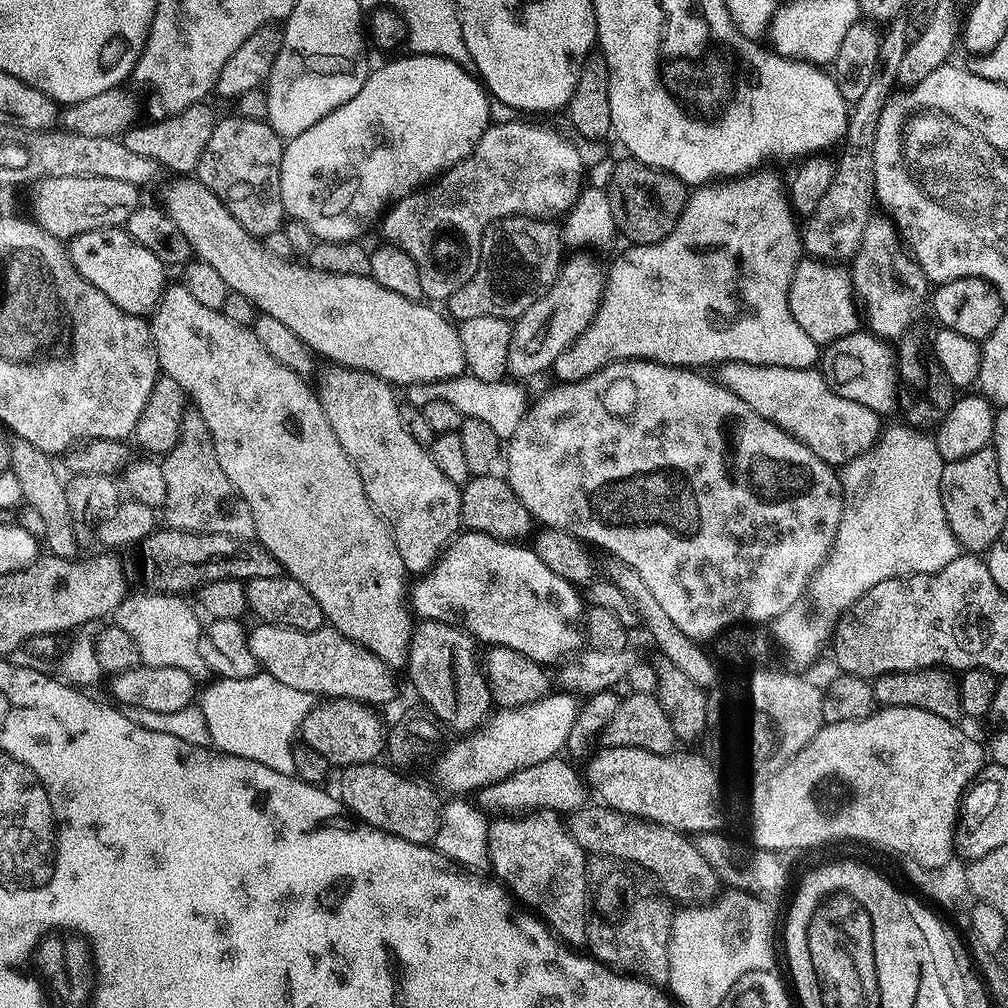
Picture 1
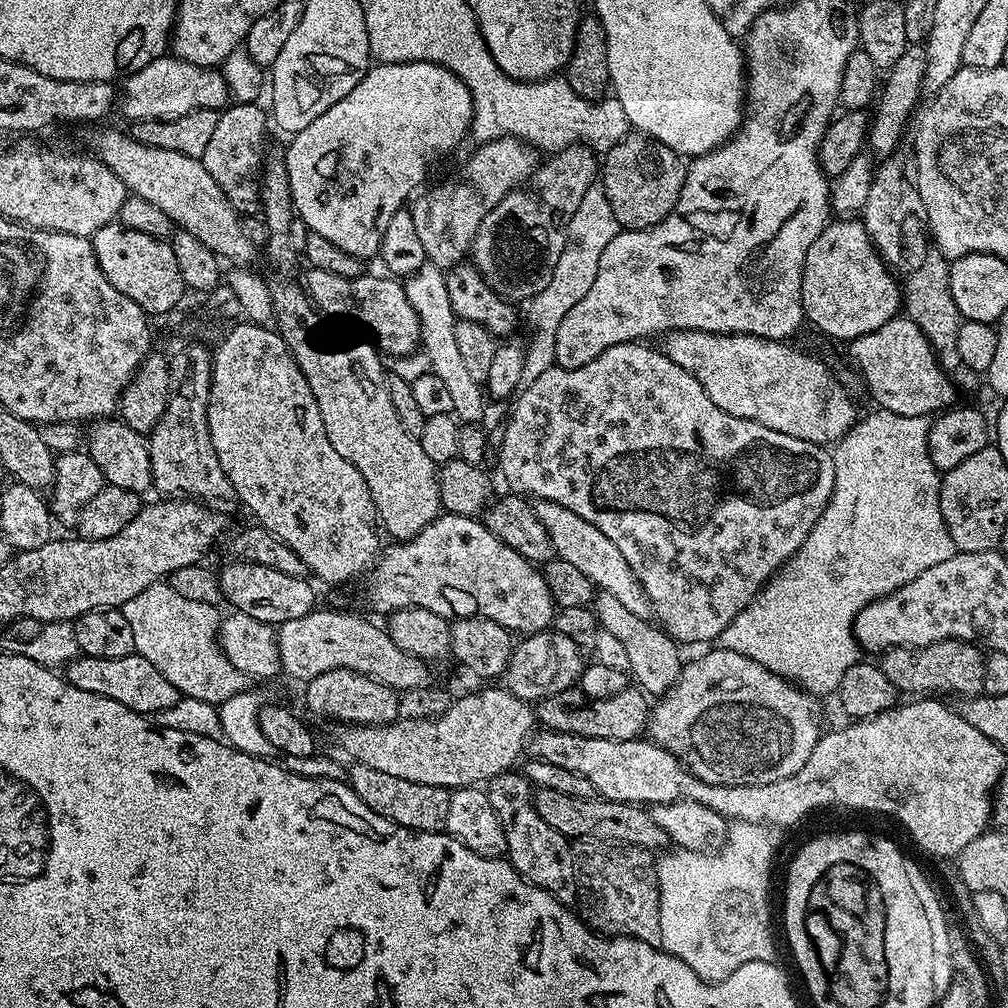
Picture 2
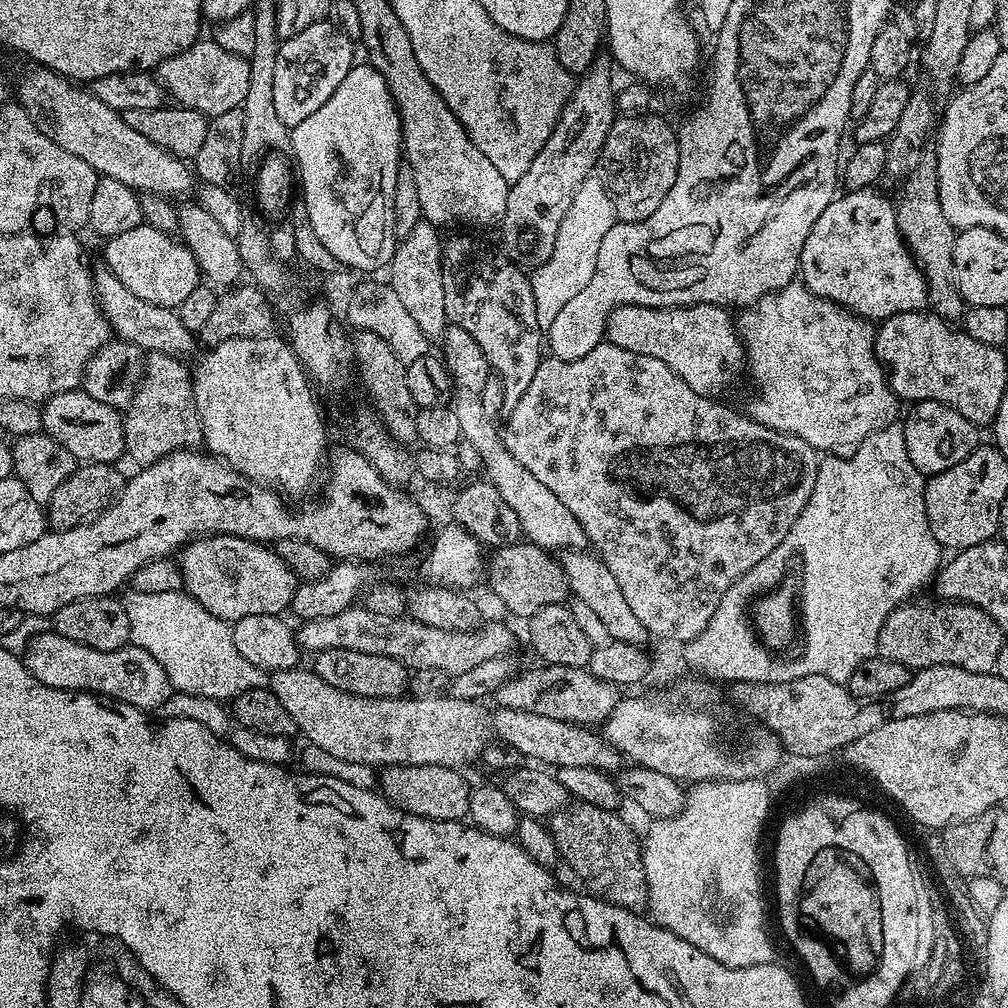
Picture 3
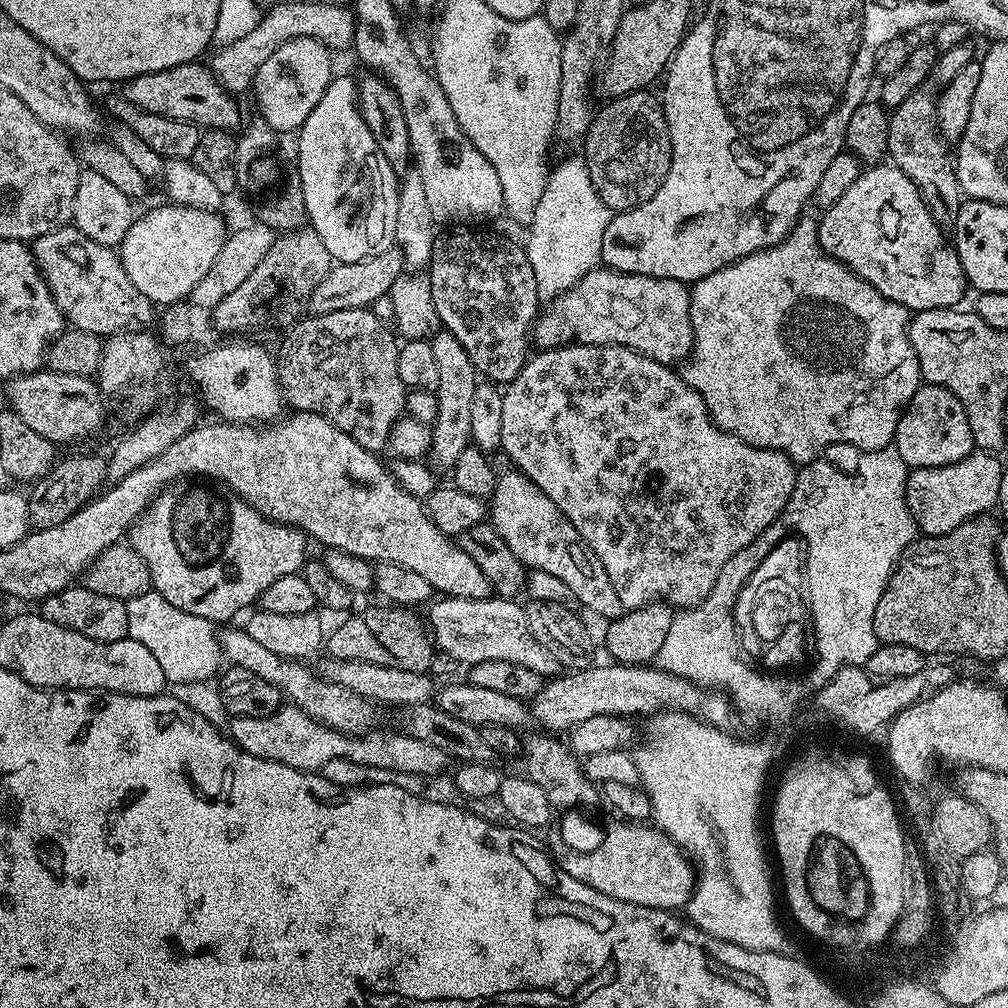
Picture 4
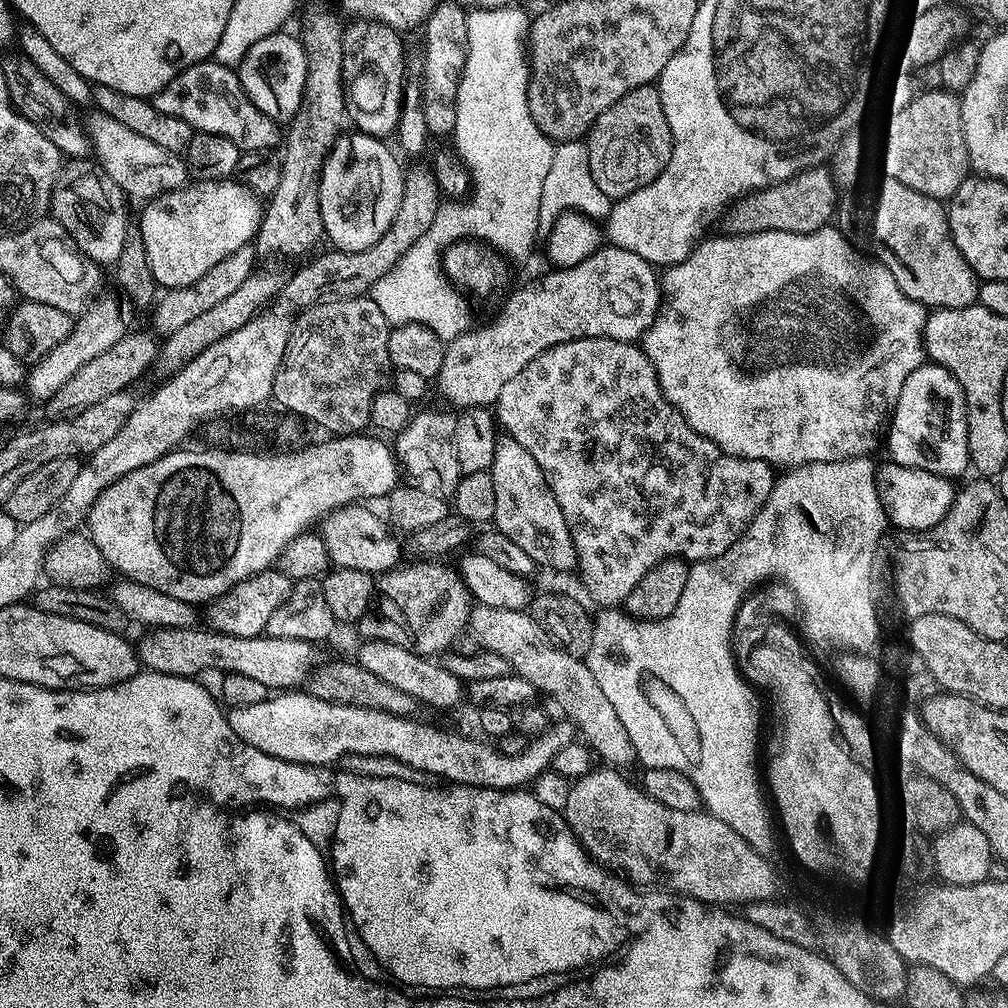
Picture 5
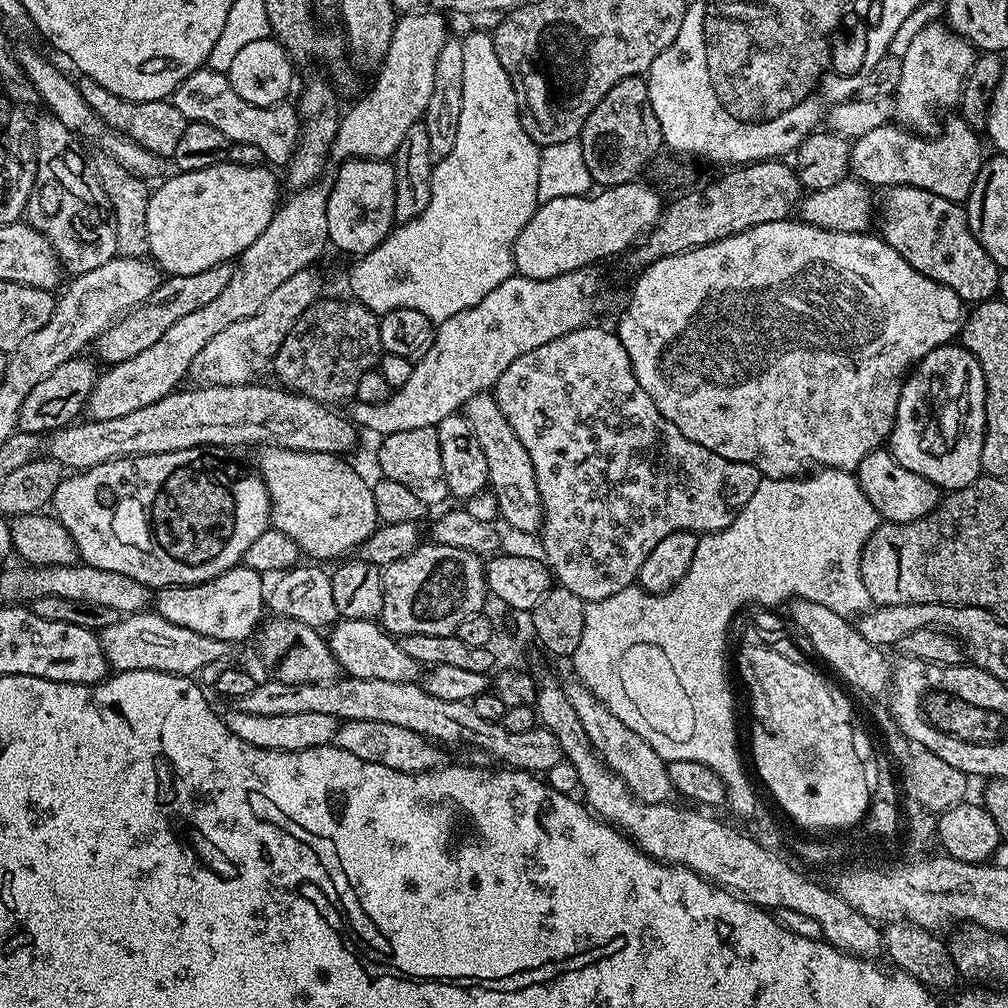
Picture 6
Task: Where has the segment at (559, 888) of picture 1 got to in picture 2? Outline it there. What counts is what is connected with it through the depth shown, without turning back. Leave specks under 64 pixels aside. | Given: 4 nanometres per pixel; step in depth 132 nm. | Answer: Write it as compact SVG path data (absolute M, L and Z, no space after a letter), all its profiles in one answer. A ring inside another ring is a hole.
M509 770L491 776L486 782L486 791L490 806L494 806L494 814L498 814L506 834L508 863L514 866L523 880L546 890L551 896L557 896L564 904L571 905L578 896L576 859L572 856L572 844L569 837L558 834L554 826L546 826L546 822L538 818L538 810L532 801L534 788L528 777L523 771Z

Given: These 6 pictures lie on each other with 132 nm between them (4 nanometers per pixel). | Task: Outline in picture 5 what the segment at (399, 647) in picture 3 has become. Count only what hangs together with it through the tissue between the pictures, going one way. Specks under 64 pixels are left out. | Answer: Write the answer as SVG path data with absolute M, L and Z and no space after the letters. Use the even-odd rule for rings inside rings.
M481 604L469 611L466 632L472 637L477 649L502 654L502 658L510 662L515 675L526 678L526 682L535 686L539 693L553 696L564 711L561 713L576 725L583 743L599 759L600 756L604 759L601 761L612 762L616 756L615 763L620 765L633 759L632 743L626 728L622 722L618 722L614 705L607 700L594 674L590 674L587 663L581 657L571 656L566 654L566 650L557 648L527 611L498 610Z

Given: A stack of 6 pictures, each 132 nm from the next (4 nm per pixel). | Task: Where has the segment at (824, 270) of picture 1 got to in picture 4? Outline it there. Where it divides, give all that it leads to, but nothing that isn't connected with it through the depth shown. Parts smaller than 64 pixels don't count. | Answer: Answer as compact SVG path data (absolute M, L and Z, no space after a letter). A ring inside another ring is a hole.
M881 162L868 166L861 171L860 177L834 202L834 206L823 209L816 225L816 236L820 240L820 248L838 262L847 266L855 276L861 276L878 294L887 300L898 302L909 313L915 314L934 310L935 308L954 308L961 302L966 289L962 262L958 258L955 247L946 237L945 229L933 218L920 192L891 162Z

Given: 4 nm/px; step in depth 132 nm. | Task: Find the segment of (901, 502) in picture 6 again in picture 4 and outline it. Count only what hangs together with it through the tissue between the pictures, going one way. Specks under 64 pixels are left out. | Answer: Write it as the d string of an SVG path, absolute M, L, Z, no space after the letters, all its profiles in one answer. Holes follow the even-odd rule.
M974 450L957 464L911 469L904 483L904 493L906 506L917 529L924 536L941 536L950 534L950 530L973 520L975 516L991 513L999 505L998 490L1006 470L1005 465L1000 465L1000 458L995 452Z

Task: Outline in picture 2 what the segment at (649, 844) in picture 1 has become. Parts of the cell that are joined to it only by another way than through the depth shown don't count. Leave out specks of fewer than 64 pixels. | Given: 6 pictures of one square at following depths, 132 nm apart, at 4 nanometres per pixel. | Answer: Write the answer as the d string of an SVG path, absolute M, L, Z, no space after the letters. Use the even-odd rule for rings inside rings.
M536 788L532 797L538 810L538 818L546 822L546 826L554 826L558 834L576 840L593 839L597 842L615 842L624 844L627 840L640 844L661 844L664 830L650 816L647 807L626 802L614 802L592 796L571 796L558 790Z

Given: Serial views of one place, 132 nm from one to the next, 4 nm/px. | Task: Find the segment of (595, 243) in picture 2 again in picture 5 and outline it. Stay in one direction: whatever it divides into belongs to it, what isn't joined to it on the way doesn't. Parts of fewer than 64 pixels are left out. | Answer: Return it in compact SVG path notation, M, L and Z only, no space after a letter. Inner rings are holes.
M583 139L557 143L552 150L546 183L542 186L541 229L550 229L565 214L579 214L592 222L603 221L612 206L613 201L609 200L606 194L602 194L602 190L598 190L598 185L594 182L594 174L590 174L587 143Z

